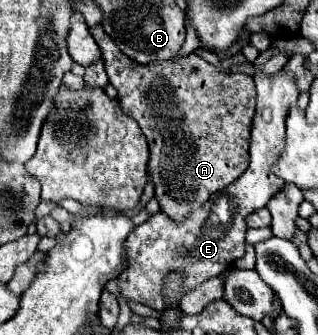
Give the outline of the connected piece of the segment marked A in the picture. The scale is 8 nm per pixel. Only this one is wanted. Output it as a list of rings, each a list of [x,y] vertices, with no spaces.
[[[93,27],[91,29],[91,35],[93,39],[97,41],[97,45],[101,47],[101,53],[103,53],[103,63],[105,63],[105,71],[107,75],[111,77],[109,83],[117,89],[117,101],[121,105],[121,111],[129,117],[133,117],[143,135],[147,137],[147,143],[149,143],[149,163],[147,163],[147,171],[151,175],[151,181],[155,185],[155,197],[161,205],[161,211],[167,215],[167,217],[173,217],[175,221],[183,221],[193,209],[201,207],[209,195],[225,189],[227,185],[231,185],[239,175],[245,173],[245,169],[249,167],[249,135],[251,135],[251,121],[253,121],[253,115],[255,115],[255,85],[253,85],[253,77],[245,75],[245,73],[233,73],[233,71],[219,71],[215,67],[211,67],[211,63],[203,61],[201,57],[197,57],[195,53],[189,53],[185,57],[179,57],[179,59],[169,59],[169,61],[151,61],[149,65],[141,65],[129,57],[125,57],[125,53],[121,53],[121,49],[117,49],[117,45],[113,43],[113,39],[101,29],[101,27]]]

